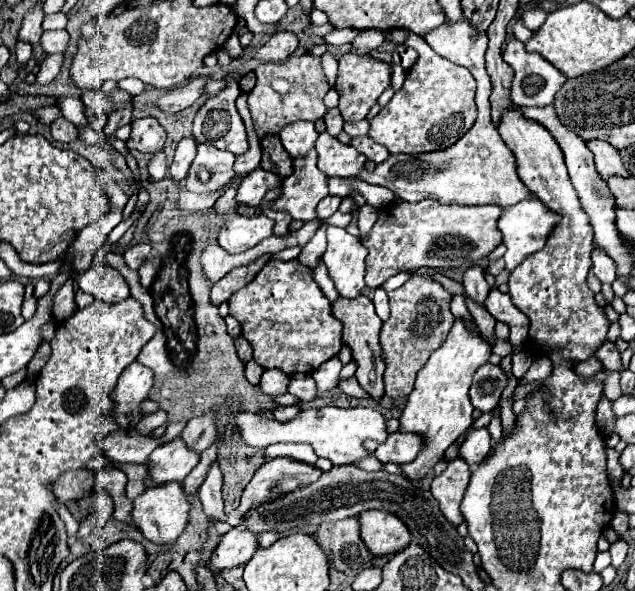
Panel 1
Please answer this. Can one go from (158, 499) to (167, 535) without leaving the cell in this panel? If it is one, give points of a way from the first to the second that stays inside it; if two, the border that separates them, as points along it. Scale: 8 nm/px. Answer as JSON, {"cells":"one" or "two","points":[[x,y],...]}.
{"cells":"one","points":[[167,516]]}

